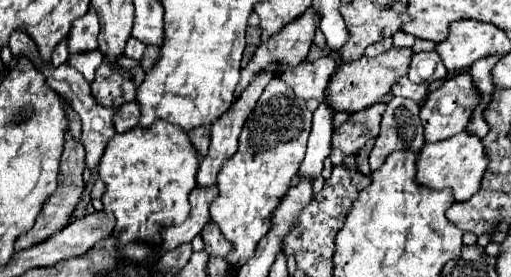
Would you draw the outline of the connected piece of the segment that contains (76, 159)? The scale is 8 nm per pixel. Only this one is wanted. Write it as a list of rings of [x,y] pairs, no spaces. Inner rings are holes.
[[[66,133],[66,143],[64,143],[64,153],[62,153],[62,161],[60,161],[60,171],[58,171],[58,187],[56,191],[46,199],[42,211],[36,217],[34,227],[28,233],[22,233],[16,241],[16,251],[20,249],[28,249],[36,243],[40,243],[42,239],[48,239],[50,235],[58,233],[62,227],[66,227],[66,223],[70,221],[70,213],[74,211],[82,189],[84,189],[84,181],[82,181],[82,171],[84,171],[84,147],[80,141],[76,141],[70,133]]]

